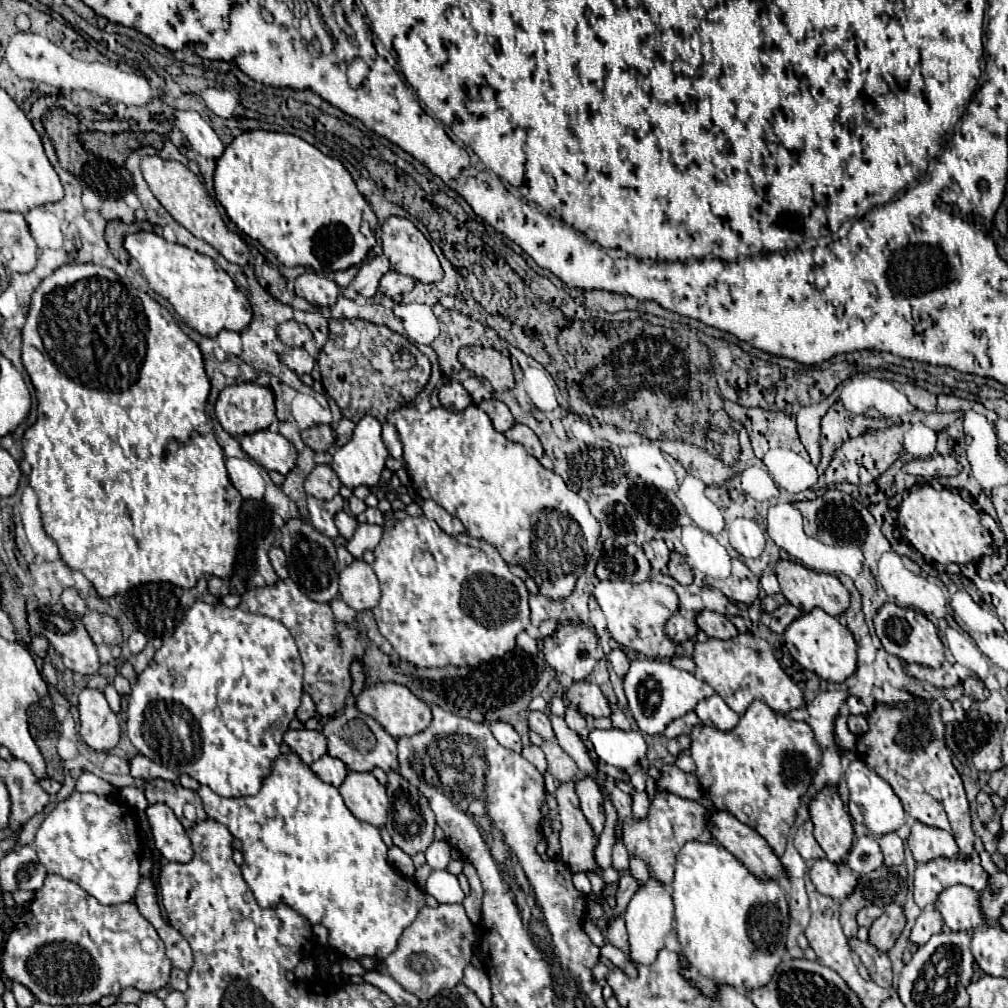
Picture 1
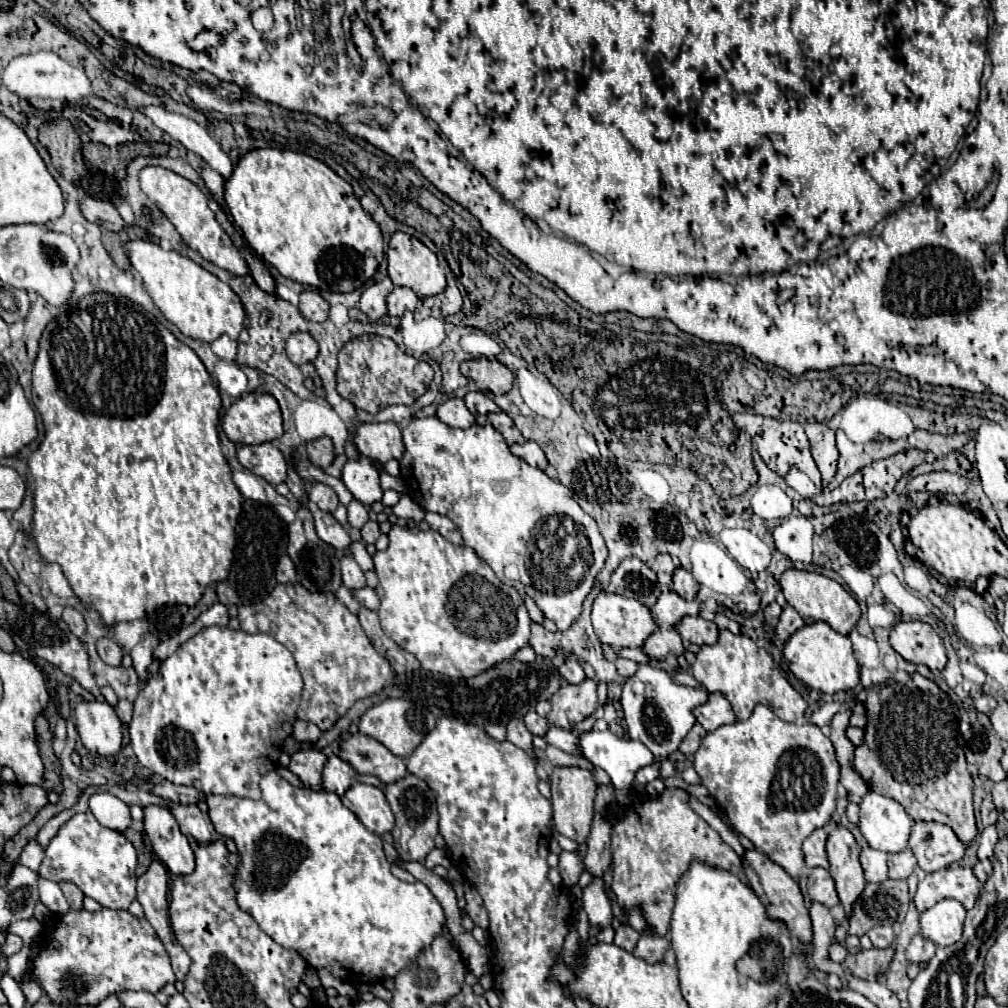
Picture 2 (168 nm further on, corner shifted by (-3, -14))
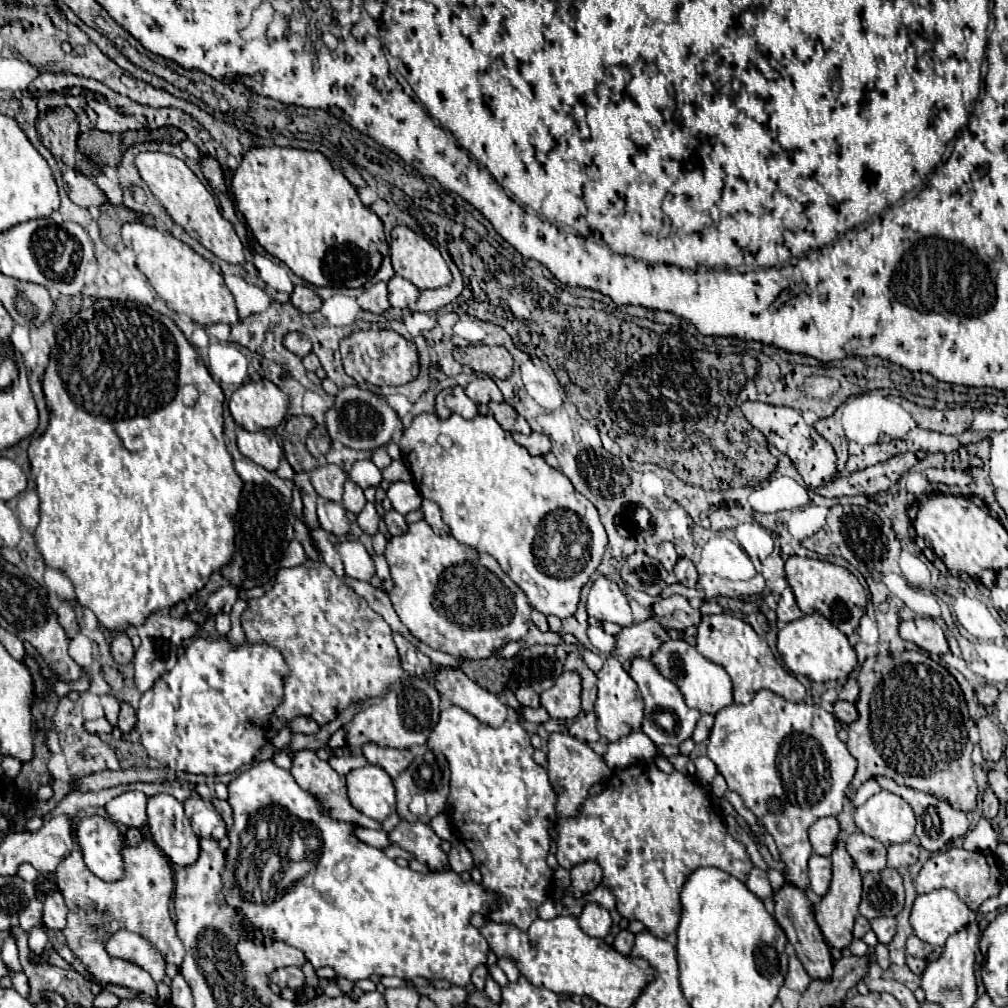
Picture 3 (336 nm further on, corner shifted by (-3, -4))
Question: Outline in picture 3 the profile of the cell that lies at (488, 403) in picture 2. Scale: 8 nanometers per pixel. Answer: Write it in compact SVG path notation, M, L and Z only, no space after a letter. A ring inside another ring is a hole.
M476 378L466 386L466 396L470 400L474 400L478 406L480 404L488 404L490 400L494 402L502 402L502 392L498 390L498 386L494 384L492 378Z

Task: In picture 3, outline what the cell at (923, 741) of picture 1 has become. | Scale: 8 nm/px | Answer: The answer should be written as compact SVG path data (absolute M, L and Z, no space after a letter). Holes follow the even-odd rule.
M906 650L898 658L892 656L868 658L858 674L858 684L860 684L860 698L856 702L858 720L850 724L846 740L850 754L858 762L854 780L850 782L850 790L856 792L860 784L866 782L868 778L886 776L894 778L894 782L898 782L900 786L932 794L954 806L954 810L974 812L976 780L970 760L972 742L968 740L968 730L966 730L968 708L956 678L938 662L930 660L924 652Z

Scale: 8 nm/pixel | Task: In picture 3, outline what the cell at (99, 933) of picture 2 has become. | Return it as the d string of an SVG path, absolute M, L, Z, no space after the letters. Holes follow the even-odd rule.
M118 930L106 942L106 952L112 958L122 958L130 964L144 968L156 982L160 982L166 974L164 972L166 960L162 958L162 952L154 950L150 940L142 938L140 934L134 934L128 930Z

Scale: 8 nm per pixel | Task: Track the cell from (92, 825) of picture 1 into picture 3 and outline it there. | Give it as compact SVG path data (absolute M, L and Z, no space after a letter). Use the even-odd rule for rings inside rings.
M84 816L74 826L74 840L84 856L86 868L104 882L124 878L122 850L128 846L124 834L102 816Z

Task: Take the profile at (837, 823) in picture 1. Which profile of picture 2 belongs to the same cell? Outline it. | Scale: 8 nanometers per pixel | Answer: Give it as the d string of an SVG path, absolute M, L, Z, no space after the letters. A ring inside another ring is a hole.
M838 826L828 836L826 852L830 860L830 874L836 882L840 906L844 908L846 918L850 918L854 912L854 902L858 900L858 896L866 886L864 872L858 862L860 848L848 830Z

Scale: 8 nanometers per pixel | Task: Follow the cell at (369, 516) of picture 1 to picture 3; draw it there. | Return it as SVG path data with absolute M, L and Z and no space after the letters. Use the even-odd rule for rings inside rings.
M368 502L366 504L366 508L358 514L358 526L366 532L366 534L376 534L378 532L378 520L380 520L380 516L378 516L378 512L376 512L376 508Z

